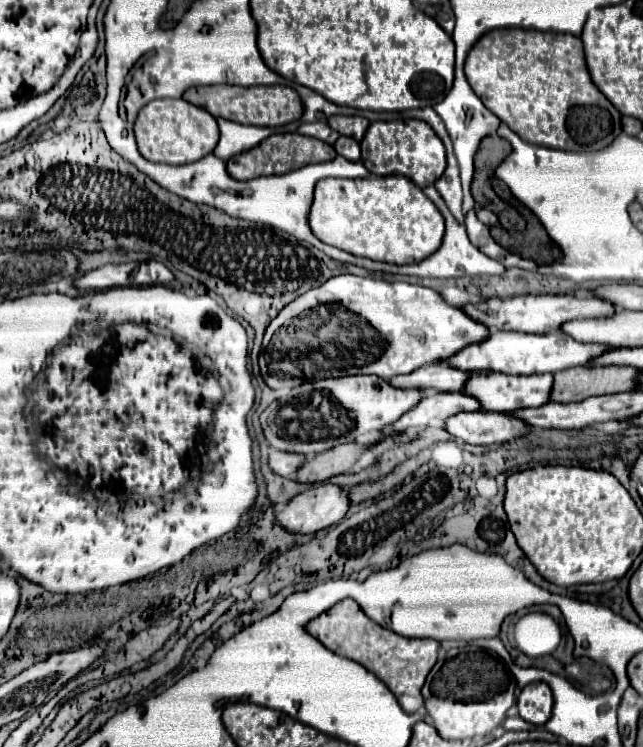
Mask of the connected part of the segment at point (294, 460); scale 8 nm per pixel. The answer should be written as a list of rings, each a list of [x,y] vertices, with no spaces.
[[[269,450],[269,466],[275,474],[283,478],[293,478],[297,470],[303,466],[305,456],[303,454],[285,454],[283,450]]]

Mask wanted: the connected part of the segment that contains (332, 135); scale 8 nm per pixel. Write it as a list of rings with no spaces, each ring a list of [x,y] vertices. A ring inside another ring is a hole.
[[[311,122],[311,124],[301,124],[299,134],[305,134],[305,136],[313,136],[313,138],[319,138],[323,142],[329,142],[329,144],[335,144],[335,140],[339,138],[339,134],[335,130],[331,130],[325,122]]]

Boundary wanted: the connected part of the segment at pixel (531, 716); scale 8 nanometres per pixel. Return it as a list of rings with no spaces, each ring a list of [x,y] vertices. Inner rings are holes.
[[[533,682],[525,686],[517,698],[517,708],[519,716],[525,722],[531,722],[535,726],[545,724],[553,712],[551,688],[545,682]]]

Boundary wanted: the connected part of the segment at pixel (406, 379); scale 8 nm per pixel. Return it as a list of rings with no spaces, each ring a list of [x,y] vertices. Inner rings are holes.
[[[429,364],[413,370],[413,374],[401,374],[391,380],[397,388],[433,388],[439,392],[461,392],[465,382],[473,374],[465,374],[465,370],[453,370],[449,364]]]

